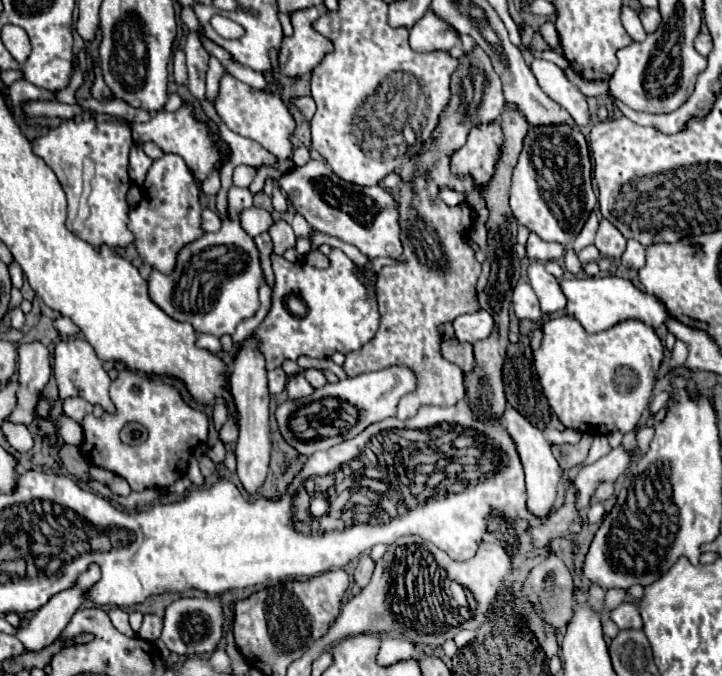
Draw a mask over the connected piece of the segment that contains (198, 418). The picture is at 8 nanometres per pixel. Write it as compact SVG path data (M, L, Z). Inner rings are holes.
M120 370L118 378L112 382L112 402L116 404L114 416L102 414L94 418L88 414L82 420L84 442L80 450L86 460L122 476L134 492L166 488L182 478L188 470L188 458L194 446L208 436L208 418L200 410L188 406L174 386L166 386L160 380L130 370ZM128 422L140 422L148 430L148 440L142 446L128 446L120 440L120 430Z

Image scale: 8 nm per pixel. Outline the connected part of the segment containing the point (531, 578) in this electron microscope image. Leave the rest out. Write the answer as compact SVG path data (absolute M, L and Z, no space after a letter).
M550 554L542 564L538 564L525 581L521 594L514 597L514 604L520 610L520 616L526 617L525 604L530 604L535 612L538 612L546 622L550 622L556 630L564 628L570 618L572 618L572 592L574 592L574 582L568 566L554 554Z

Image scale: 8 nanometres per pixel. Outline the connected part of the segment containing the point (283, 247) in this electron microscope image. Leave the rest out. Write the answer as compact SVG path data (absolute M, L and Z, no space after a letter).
M278 220L278 222L272 224L270 236L272 236L272 242L274 242L274 254L284 254L286 250L296 246L296 236L294 236L290 224L284 222L284 220Z

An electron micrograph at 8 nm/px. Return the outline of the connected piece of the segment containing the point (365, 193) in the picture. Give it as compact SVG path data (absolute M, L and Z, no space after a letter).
M310 160L306 166L300 166L300 168L294 168L292 172L286 172L280 178L280 188L284 190L290 204L296 208L296 212L300 212L316 232L336 236L336 238L360 248L370 258L378 258L378 256L398 258L398 256L402 256L398 204L396 204L394 196L386 188L382 188L382 186L366 188L366 186L356 186L356 184L344 182L342 178L338 178L332 172L332 168L326 162L318 162L318 160Z

